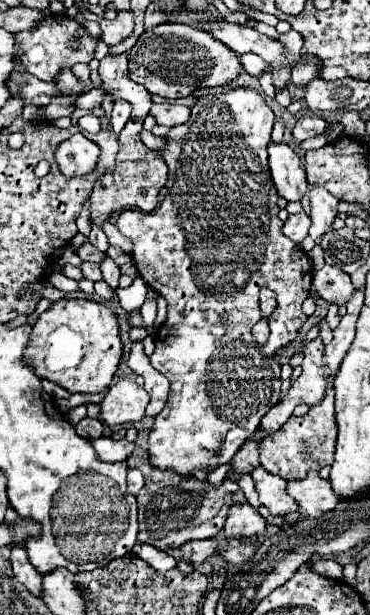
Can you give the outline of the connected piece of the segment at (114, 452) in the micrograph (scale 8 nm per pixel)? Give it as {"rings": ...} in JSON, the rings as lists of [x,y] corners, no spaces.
{"rings":[[[98,437],[92,441],[92,447],[94,447],[98,459],[112,463],[112,461],[128,459],[128,455],[134,451],[136,445],[132,441],[128,441],[126,437],[120,441],[114,441],[110,437]]]}

